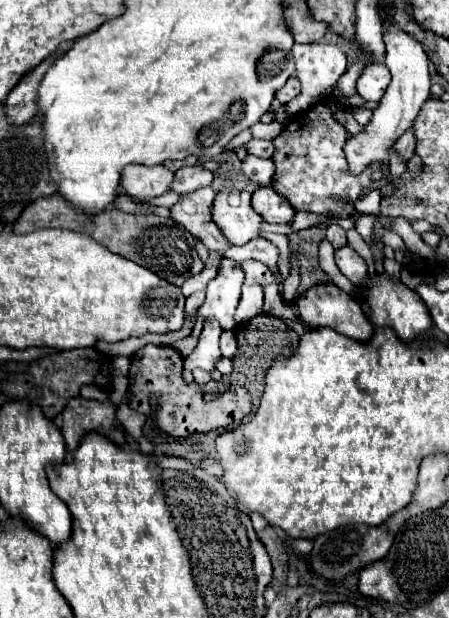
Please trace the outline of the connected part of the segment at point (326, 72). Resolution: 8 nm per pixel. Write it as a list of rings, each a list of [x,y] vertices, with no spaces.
[[[322,42],[294,44],[292,56],[296,62],[296,78],[302,82],[302,94],[288,104],[288,110],[300,114],[312,102],[320,100],[346,72],[346,56],[336,46]]]

